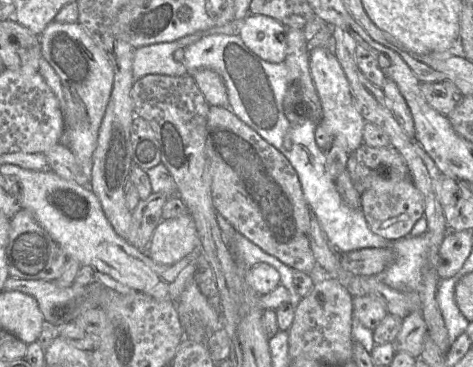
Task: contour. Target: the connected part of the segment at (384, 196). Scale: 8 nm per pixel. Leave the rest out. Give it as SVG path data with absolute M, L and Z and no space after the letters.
M411 178L373 183L361 194L361 210L371 231L386 240L409 236L416 222L424 216L424 200Z

